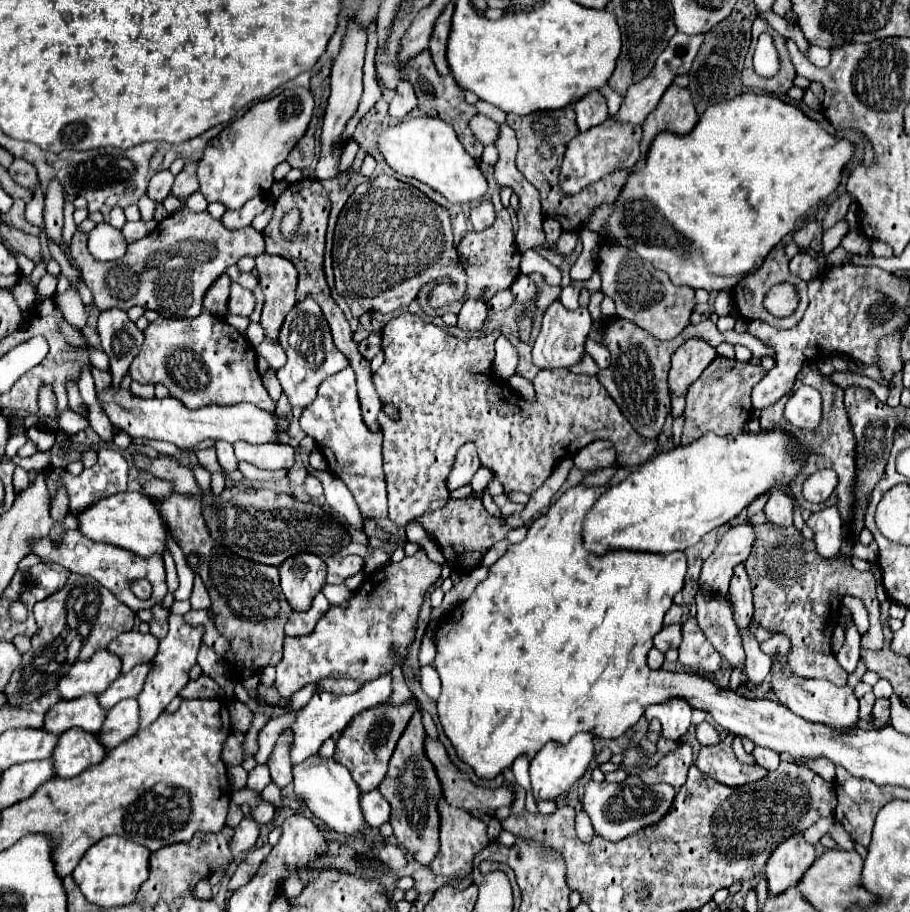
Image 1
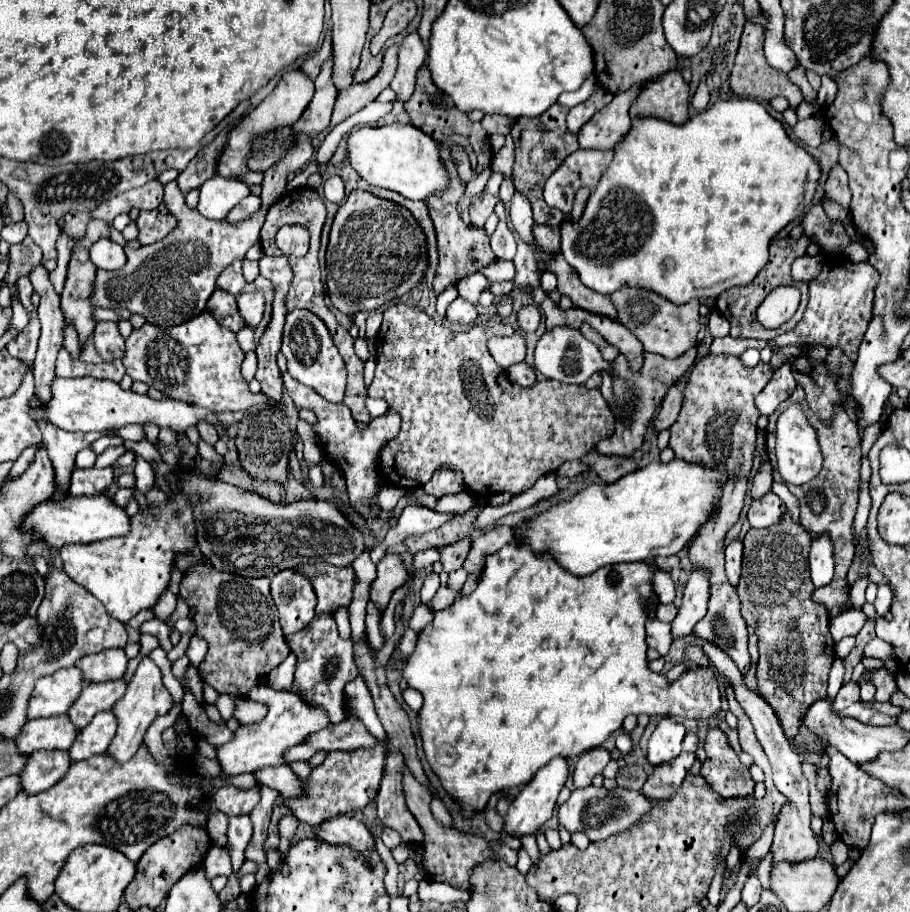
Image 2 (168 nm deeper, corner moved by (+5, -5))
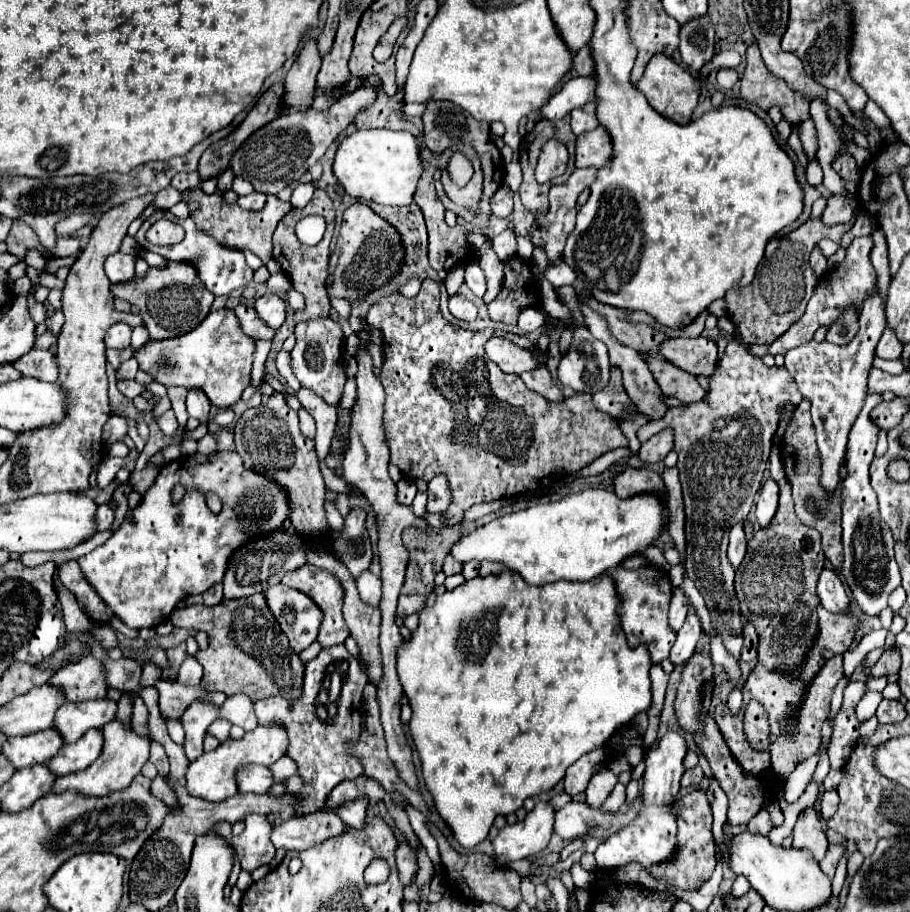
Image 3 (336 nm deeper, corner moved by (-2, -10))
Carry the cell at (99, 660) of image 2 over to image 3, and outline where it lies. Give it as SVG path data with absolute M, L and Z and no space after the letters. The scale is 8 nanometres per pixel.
M85 656L81 662L61 668L55 676L49 678L49 684L61 688L67 702L99 700L107 694L105 670L93 656Z

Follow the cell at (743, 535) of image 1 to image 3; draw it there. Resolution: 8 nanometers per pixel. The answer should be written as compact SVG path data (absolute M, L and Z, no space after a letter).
M689 614L687 620L685 620L685 624L681 626L681 630L677 632L677 640L675 640L673 648L671 648L669 660L673 664L685 664L691 658L691 654L695 652L699 634L701 634L699 616L697 614Z

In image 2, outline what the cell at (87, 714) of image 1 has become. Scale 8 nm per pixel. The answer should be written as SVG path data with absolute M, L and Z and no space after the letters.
M68 715L30 719L16 735L20 753L34 753L38 749L70 749L76 741L78 729L72 725Z

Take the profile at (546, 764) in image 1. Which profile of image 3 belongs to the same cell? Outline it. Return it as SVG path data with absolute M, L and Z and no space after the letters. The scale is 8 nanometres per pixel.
M539 802L523 822L501 828L497 838L493 838L495 866L507 868L515 860L541 854L553 834L553 812L549 802Z

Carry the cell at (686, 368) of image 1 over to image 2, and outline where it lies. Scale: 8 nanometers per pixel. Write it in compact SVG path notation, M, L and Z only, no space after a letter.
M690 369L668 389L666 397L662 399L658 417L654 419L654 429L662 431L666 427L672 427L672 423L676 421L680 409L682 409L682 401L684 401L684 389L688 385L688 377L690 377Z

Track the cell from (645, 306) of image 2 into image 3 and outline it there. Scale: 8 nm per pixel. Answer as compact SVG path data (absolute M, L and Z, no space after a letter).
M671 338L659 348L671 364L693 374L693 376L713 376L717 358L717 344L707 338Z

